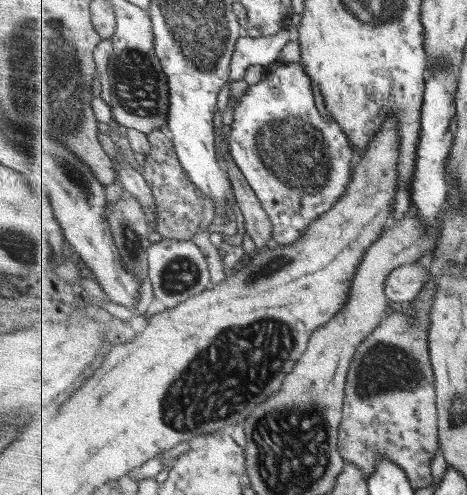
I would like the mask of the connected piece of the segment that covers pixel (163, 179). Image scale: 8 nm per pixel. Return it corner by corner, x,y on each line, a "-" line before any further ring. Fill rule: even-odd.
157,128
148,135
148,139
151,152
145,157
143,174
153,189
153,197
157,203
156,231
165,239
191,240
201,226
203,198
199,196
200,189
183,168
171,135
166,130

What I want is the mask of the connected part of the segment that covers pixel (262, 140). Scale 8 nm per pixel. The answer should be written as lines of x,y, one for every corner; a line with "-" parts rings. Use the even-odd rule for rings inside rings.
285,62
271,74
265,70
266,67
262,79
249,86
247,94
234,109
229,151
273,222
275,245
282,247
294,245
298,239
305,237
313,222
342,200
354,174
351,172
351,160
355,156
355,148
341,126
333,118
331,121
325,120
317,110
317,98
311,88
312,79
301,62

